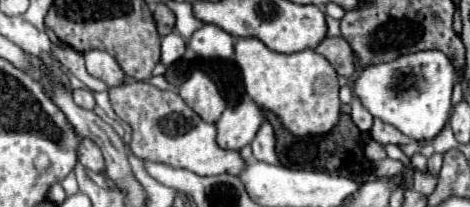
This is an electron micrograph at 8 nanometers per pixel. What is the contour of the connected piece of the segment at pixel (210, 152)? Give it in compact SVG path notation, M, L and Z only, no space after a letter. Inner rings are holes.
M128 82L110 88L110 100L118 118L132 126L130 150L148 162L162 162L176 168L192 170L200 176L240 174L246 162L238 150L222 150L216 144L216 126L204 122L176 92L160 90L146 82Z

